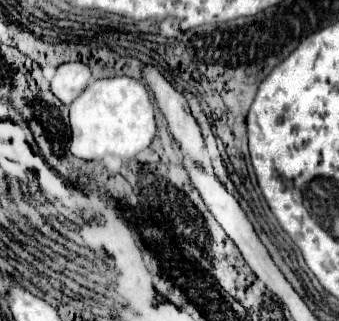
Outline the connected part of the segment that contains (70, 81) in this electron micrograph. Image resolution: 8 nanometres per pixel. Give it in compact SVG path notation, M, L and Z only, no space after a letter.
M82 62L60 64L56 76L52 78L52 92L60 102L70 106L72 100L76 100L80 92L86 90L90 80L92 80L92 72L86 64Z

